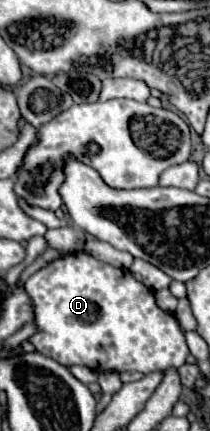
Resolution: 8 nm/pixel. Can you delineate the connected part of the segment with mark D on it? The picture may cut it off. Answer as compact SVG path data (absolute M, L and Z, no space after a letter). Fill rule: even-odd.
M87 252L65 254L37 270L25 282L25 292L33 300L37 332L29 342L41 354L63 366L87 366L95 372L163 372L167 366L185 364L189 348L173 314L155 304L147 290L131 272L95 260Z

